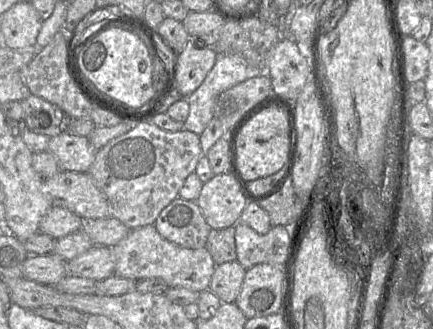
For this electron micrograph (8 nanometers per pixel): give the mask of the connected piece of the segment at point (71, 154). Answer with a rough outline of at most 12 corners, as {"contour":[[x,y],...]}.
{"contour":[[63,132],[48,152],[61,169],[87,173],[96,149],[88,137]]}

